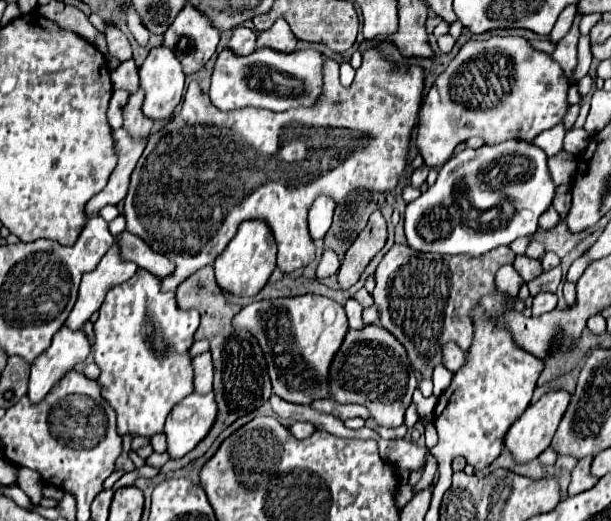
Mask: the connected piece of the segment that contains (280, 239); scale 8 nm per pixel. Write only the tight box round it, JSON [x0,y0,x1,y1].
[124,46,424,290]

